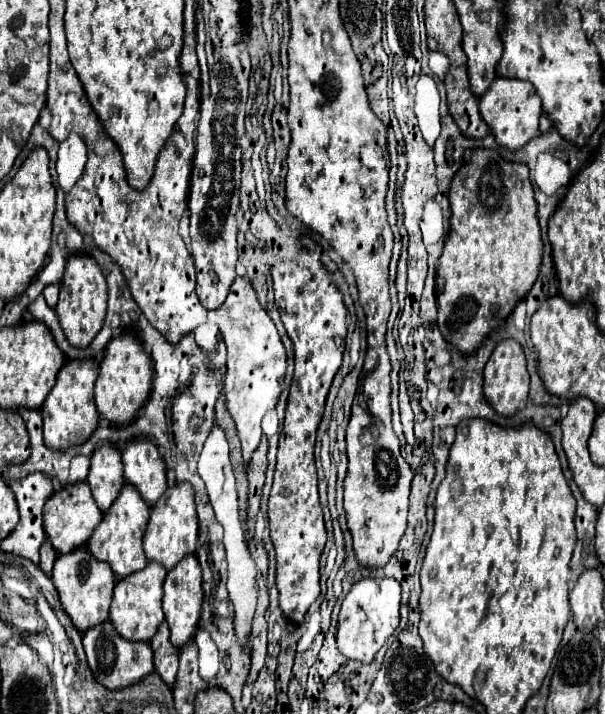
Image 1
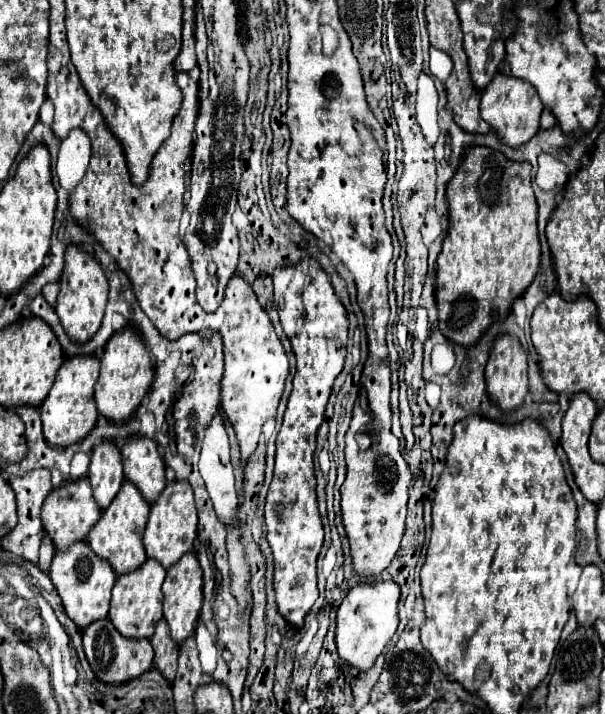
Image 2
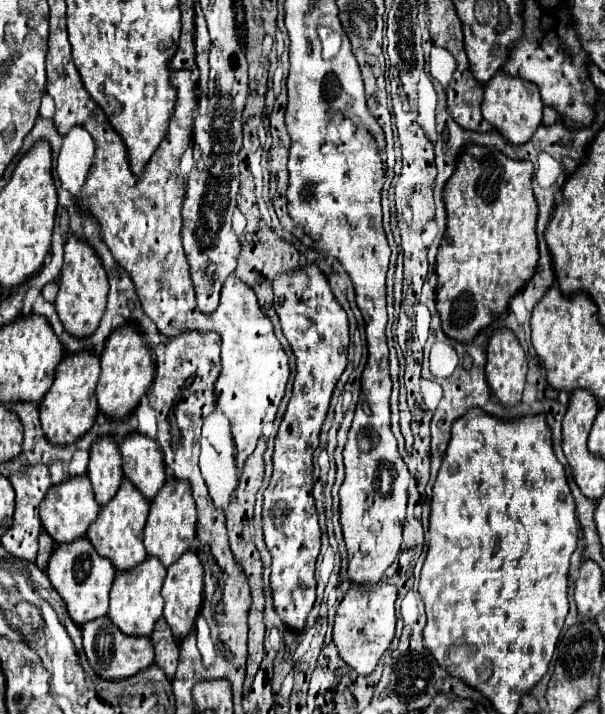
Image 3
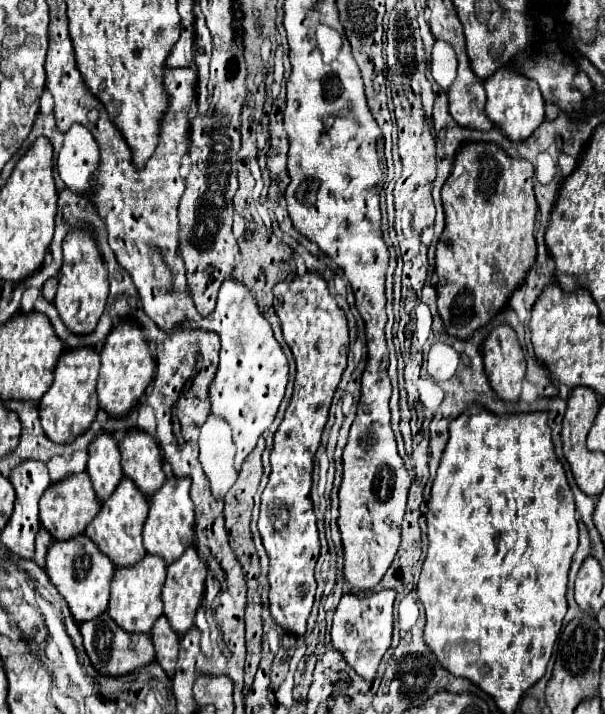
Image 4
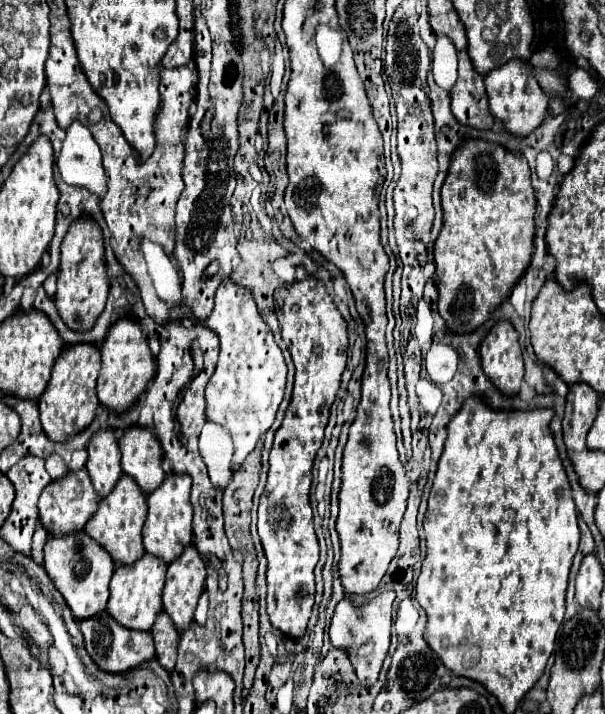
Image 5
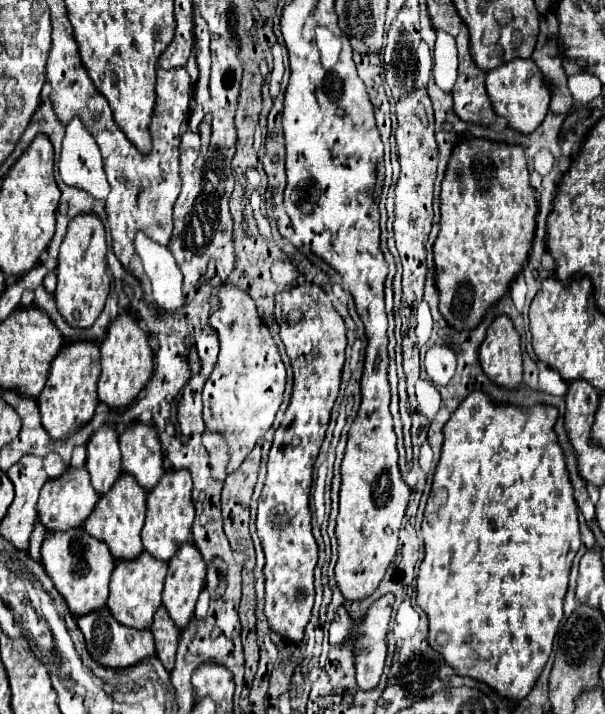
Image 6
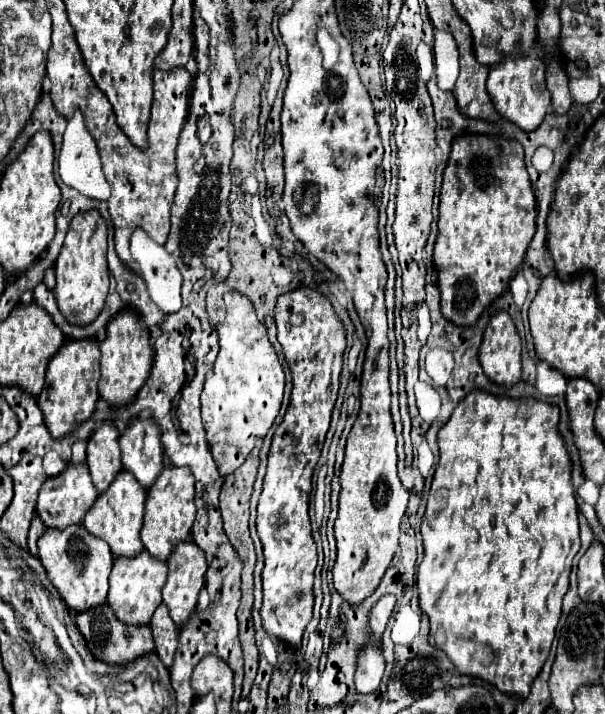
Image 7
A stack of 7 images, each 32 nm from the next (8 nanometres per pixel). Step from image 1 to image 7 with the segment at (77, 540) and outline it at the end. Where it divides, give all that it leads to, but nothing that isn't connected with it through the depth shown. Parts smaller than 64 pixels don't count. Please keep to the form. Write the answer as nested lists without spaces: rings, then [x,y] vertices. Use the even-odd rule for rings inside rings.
[[[84,462],[72,464],[64,472],[60,472],[58,476],[48,478],[42,484],[38,504],[36,504],[36,512],[48,528],[66,528],[70,524],[80,524],[84,514],[88,512],[88,506],[94,504],[96,494],[98,494],[98,490],[94,490],[88,466]]]

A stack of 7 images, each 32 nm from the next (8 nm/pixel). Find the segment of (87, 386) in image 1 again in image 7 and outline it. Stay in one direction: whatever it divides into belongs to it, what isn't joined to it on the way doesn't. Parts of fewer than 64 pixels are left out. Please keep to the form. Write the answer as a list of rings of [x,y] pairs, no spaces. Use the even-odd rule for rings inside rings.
[[[94,338],[84,340],[66,340],[62,348],[50,358],[46,366],[46,384],[38,394],[40,410],[44,412],[44,422],[52,436],[60,438],[72,432],[76,424],[88,420],[94,412],[98,400],[98,376],[100,376],[100,348]]]

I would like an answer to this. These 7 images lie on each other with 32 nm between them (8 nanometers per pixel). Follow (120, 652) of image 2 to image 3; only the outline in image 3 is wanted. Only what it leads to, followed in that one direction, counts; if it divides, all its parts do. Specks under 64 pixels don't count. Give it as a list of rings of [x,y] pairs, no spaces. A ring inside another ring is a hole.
[[[108,616],[96,618],[82,626],[84,636],[84,652],[88,656],[94,672],[106,680],[122,680],[128,678],[154,662],[154,648],[148,636],[128,636],[124,634]]]

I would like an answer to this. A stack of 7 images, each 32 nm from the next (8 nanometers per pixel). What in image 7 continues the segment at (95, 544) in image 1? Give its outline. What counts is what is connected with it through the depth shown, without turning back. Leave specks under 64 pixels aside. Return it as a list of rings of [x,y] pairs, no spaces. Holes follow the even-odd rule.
[[[122,470],[108,486],[108,490],[96,498],[94,506],[88,510],[82,524],[90,534],[106,540],[114,556],[136,556],[138,552],[144,550],[140,540],[144,502],[146,502],[146,490],[138,484],[138,480],[130,472]]]

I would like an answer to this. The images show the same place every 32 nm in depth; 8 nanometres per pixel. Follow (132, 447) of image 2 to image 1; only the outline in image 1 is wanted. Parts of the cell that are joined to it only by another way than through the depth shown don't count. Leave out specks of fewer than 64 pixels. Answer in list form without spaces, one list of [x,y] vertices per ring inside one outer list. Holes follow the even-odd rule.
[[[134,438],[122,450],[124,478],[140,490],[140,496],[152,506],[166,488],[166,464],[158,446],[148,438]]]

